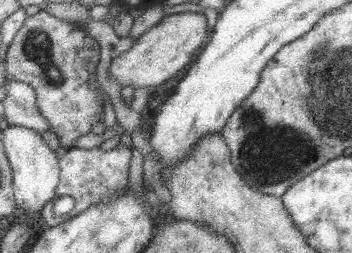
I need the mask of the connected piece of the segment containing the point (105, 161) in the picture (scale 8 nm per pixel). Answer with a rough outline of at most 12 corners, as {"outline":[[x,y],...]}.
{"outline":[[132,146],[70,148],[61,158],[56,196],[75,206],[45,228],[72,220],[93,206],[120,200],[128,188]]}

